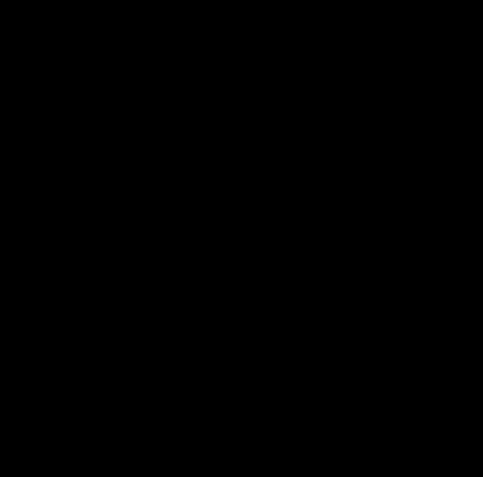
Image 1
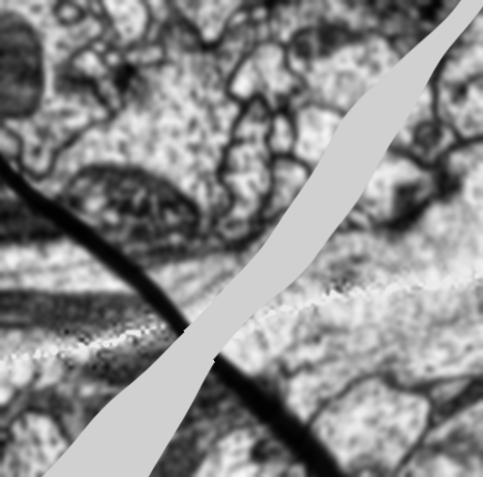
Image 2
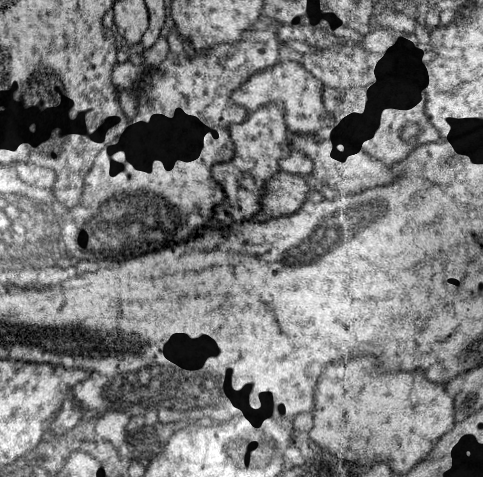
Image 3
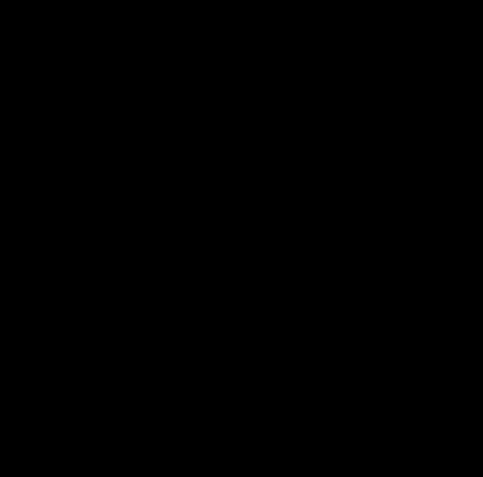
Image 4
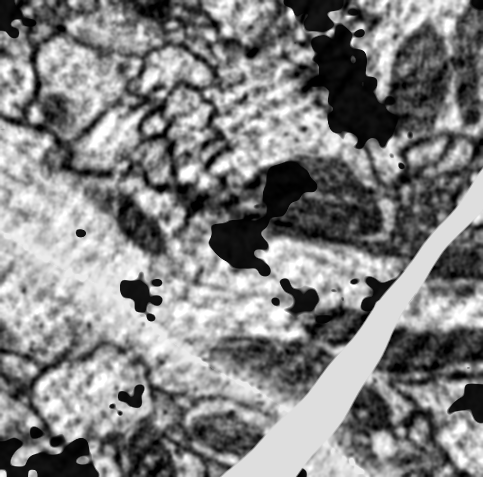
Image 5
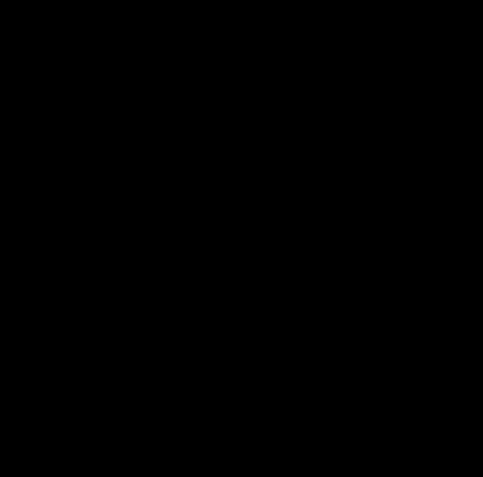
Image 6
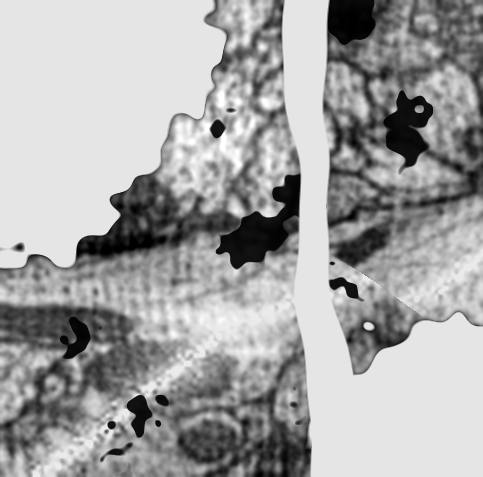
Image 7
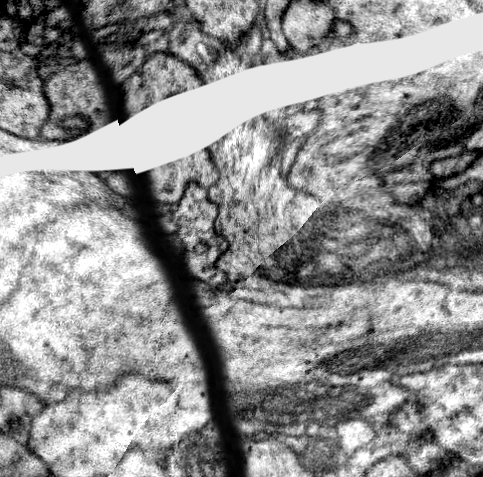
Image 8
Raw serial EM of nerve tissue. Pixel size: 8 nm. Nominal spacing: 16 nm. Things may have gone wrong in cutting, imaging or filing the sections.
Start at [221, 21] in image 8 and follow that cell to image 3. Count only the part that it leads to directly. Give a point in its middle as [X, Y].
[210, 14]

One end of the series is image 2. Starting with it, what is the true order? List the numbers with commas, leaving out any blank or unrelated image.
2, 7, 5, 8, 3

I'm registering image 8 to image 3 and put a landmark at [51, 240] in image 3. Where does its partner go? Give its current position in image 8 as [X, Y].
[445, 237]

